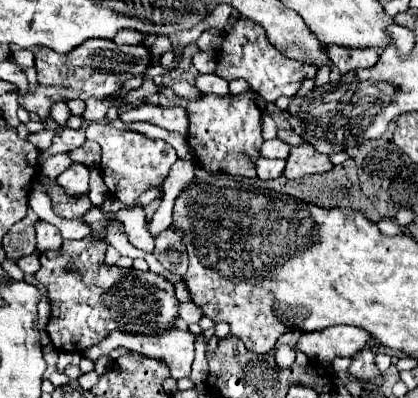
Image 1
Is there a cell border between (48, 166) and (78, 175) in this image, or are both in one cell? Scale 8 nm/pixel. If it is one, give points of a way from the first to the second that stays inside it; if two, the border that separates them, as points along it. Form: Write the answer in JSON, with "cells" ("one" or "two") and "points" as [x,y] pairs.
{"cells":"two","points":[[57,181],[57,177],[64,170],[67,170],[67,167],[70,167],[70,164],[73,162]]}

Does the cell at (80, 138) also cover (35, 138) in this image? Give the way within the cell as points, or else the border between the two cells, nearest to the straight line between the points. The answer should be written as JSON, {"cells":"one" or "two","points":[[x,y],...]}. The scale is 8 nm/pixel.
{"cells":"two","points":[[41,152],[52,146],[52,140],[54,140],[56,132],[64,130],[65,127]]}

